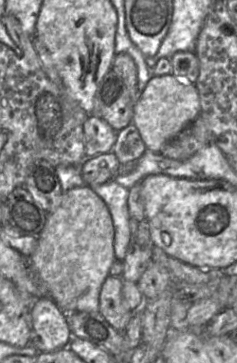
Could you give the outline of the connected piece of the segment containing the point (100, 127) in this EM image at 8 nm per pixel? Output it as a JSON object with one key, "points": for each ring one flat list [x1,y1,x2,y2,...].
{"points":[[90,114,83,123,83,134,87,158,110,153,117,138,117,132,110,125]]}

